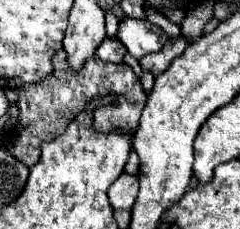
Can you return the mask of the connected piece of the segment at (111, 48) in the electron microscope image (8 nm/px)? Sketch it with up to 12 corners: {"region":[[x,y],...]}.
{"region":[[106,38],[96,56],[104,62],[122,62],[126,48]]}

